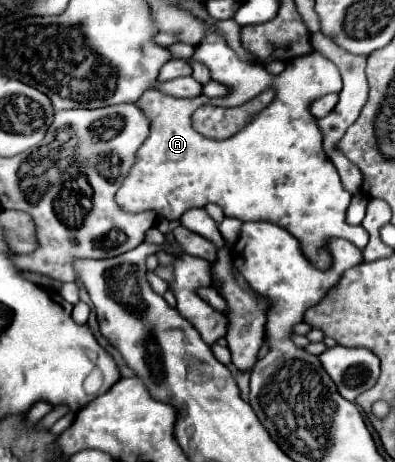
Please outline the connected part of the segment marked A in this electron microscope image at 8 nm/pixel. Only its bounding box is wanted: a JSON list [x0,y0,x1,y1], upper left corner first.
[117,33,369,269]

